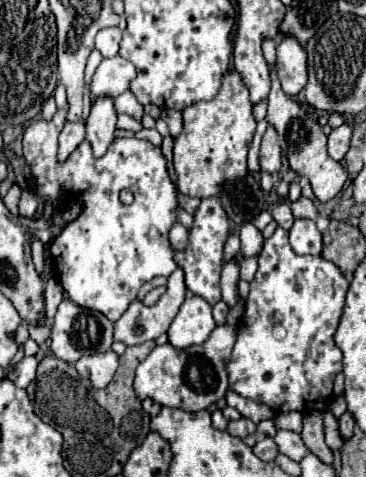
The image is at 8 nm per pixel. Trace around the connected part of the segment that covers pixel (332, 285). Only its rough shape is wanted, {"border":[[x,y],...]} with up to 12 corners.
{"border":[[277,227],[259,253],[229,389],[319,411],[325,441],[349,281]]}

